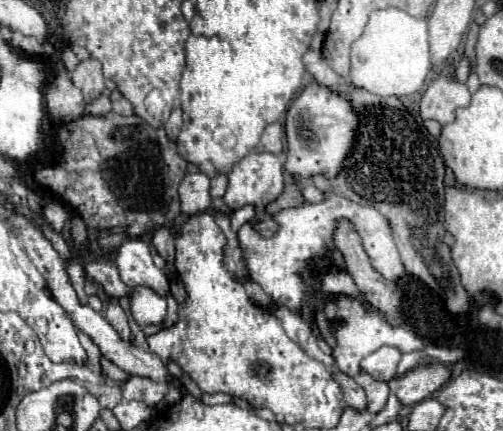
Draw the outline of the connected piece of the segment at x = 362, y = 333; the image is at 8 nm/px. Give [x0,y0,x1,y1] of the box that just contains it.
[325,295,428,413]

